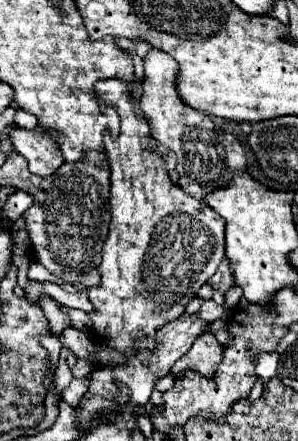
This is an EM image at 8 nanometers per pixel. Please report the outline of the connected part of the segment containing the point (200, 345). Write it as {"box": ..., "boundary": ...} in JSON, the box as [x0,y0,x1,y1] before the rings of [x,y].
{"box":[172,334,224,378],"boundary":[[[204,334],[192,344],[190,352],[172,366],[172,374],[174,378],[182,378],[186,370],[196,370],[202,376],[212,378],[216,374],[216,366],[222,360],[222,352],[224,346],[212,334]]]}

